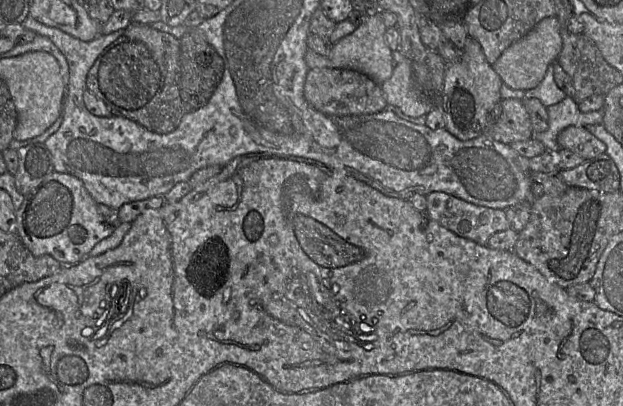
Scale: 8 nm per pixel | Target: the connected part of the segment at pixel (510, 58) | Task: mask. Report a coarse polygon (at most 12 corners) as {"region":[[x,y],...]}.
{"region":[[543,18],[492,66],[508,87],[543,81],[561,50],[560,21]]}

